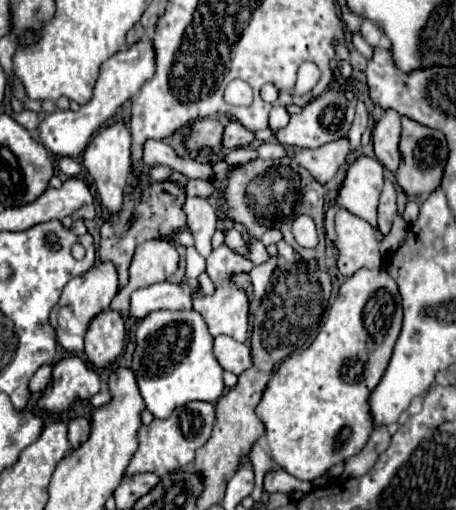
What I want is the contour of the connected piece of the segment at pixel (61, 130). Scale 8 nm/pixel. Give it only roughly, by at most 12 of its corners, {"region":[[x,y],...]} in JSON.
{"region":[[150,40],[118,52],[100,70],[78,112],[40,122],[54,156],[76,158],[92,134],[152,74]]}

